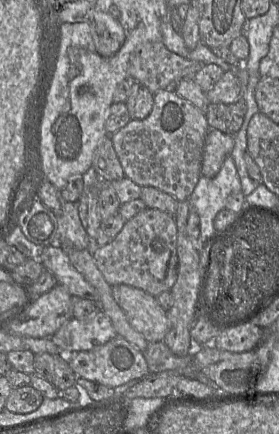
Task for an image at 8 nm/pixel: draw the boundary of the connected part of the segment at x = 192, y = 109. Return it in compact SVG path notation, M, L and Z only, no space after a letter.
M161 89L153 94L150 114L144 119L131 119L113 133L111 141L127 178L139 186L163 191L178 202L185 201L201 177L205 137L210 129L204 110L200 110L175 93Z

